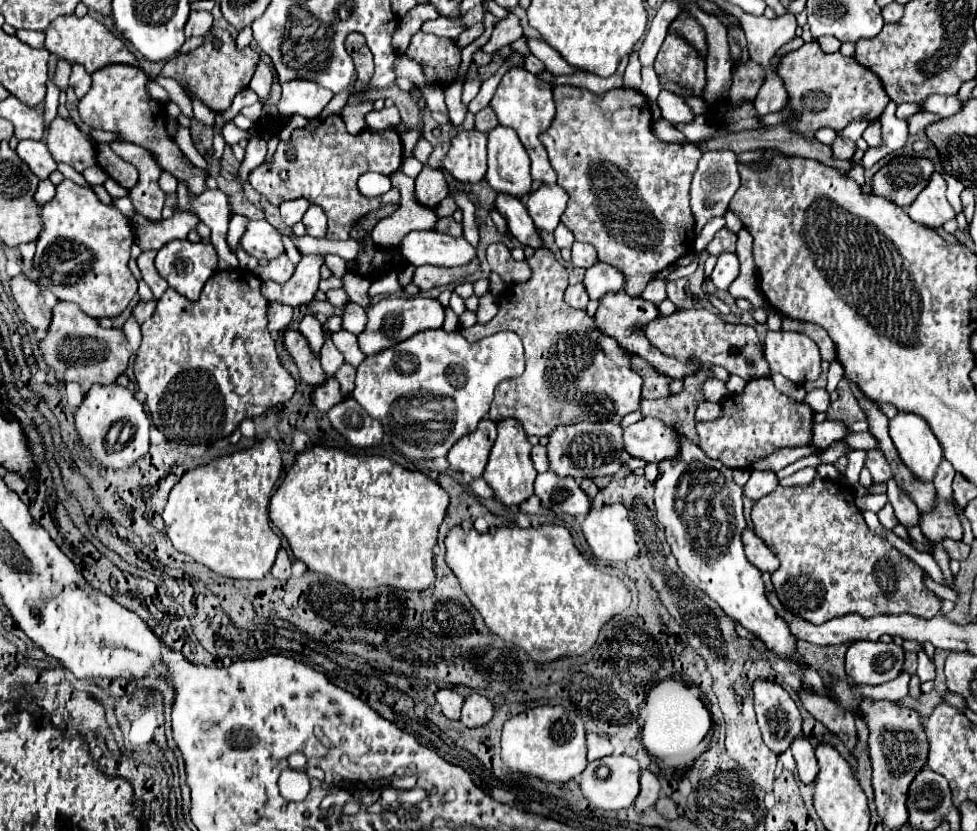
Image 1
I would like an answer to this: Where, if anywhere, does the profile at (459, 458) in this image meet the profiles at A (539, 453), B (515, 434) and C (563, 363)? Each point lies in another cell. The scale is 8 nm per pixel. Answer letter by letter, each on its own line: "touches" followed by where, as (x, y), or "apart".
A: apart
B: touches (491, 449)
C: touches (491, 419)

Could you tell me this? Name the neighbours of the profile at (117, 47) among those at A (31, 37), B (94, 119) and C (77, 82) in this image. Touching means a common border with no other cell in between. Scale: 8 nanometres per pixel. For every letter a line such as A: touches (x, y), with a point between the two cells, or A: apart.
A: touches (44, 39)
B: touches (114, 64)
C: touches (83, 66)

